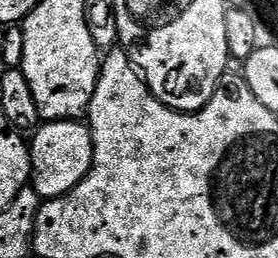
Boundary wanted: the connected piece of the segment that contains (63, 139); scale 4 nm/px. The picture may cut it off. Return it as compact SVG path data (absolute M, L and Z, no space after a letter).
M83 120L43 122L29 138L31 151L31 180L43 200L61 198L69 193L91 170L93 164L93 136L91 127Z

